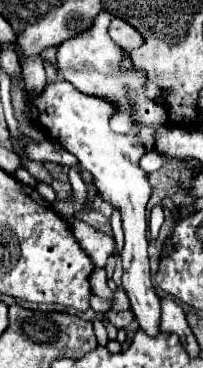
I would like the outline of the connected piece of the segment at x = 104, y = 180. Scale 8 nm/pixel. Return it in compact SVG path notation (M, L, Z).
M56 81L46 83L44 91L36 97L30 97L32 107L36 109L34 123L40 123L44 115L50 117L50 139L60 141L60 145L80 159L80 165L90 171L96 179L98 195L110 205L122 211L122 227L124 227L124 247L120 253L124 277L122 287L130 297L132 311L142 327L142 331L150 335L158 335L158 319L160 319L160 297L154 293L150 265L148 265L148 241L146 241L146 203L150 199L152 187L148 183L148 173L138 167L138 159L146 153L138 141L138 127L128 135L118 135L110 129L110 115L114 111L112 103L104 99L94 99L82 95L72 83Z

